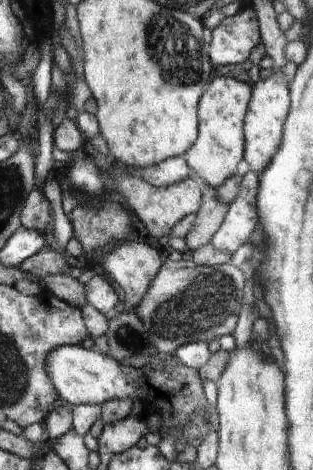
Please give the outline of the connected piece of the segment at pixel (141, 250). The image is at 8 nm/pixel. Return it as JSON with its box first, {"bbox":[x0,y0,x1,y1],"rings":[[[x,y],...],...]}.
{"bbox":[100,240,163,309],"rings":[[[135,240],[127,241],[120,244],[120,246],[116,246],[100,263],[100,266],[118,282],[118,286],[122,288],[131,309],[136,308],[141,303],[143,296],[149,290],[150,283],[155,279],[163,263],[158,250],[152,246],[152,240],[150,240],[150,244],[137,242],[134,244],[134,242]]]}

